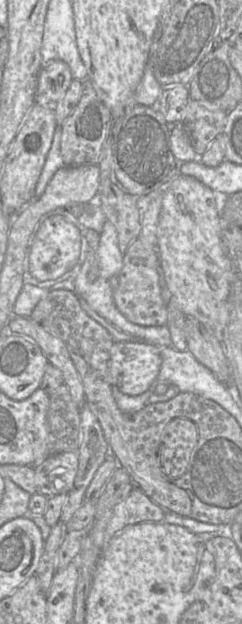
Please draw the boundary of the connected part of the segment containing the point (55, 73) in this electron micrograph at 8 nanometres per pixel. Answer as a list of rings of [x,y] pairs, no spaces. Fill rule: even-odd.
[[[65,62],[45,63],[39,73],[36,103],[55,111],[57,102],[65,96],[72,80],[70,67]]]

